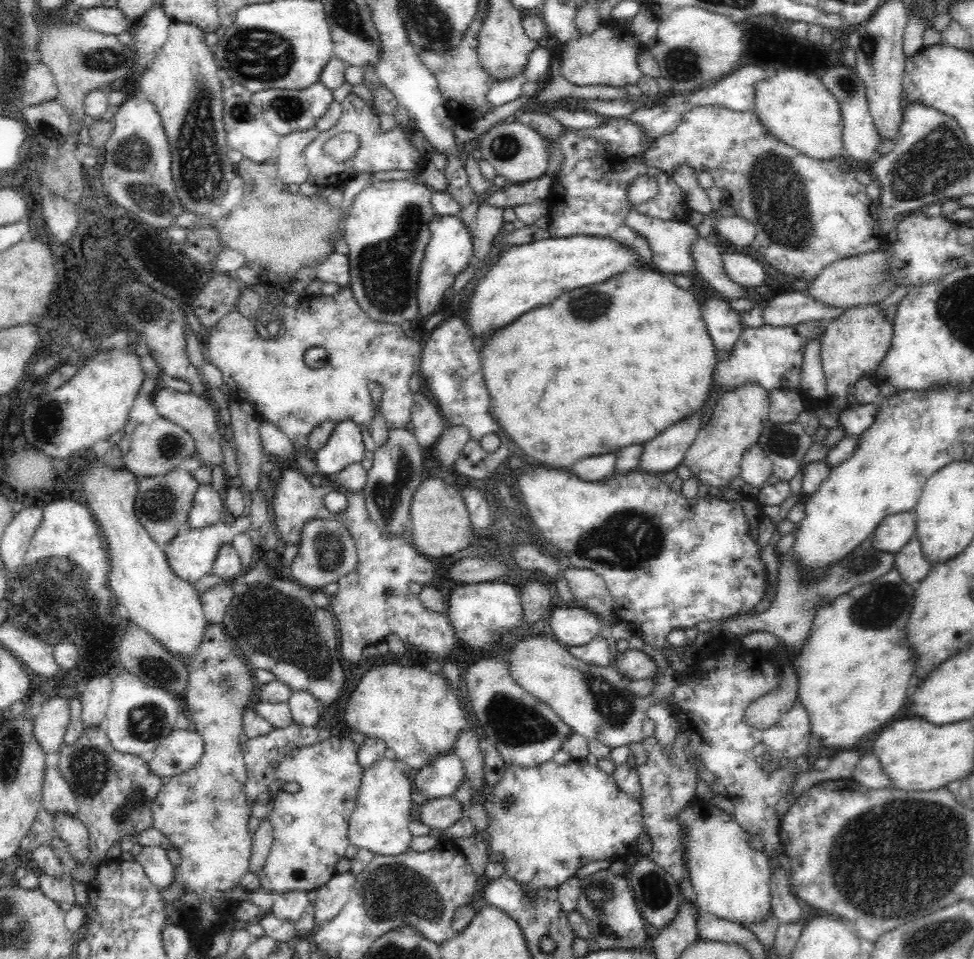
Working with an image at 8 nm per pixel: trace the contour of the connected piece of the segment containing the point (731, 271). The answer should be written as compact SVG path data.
M724 248L721 251L721 261L727 277L736 284L741 286L765 284L766 272L758 259L734 248Z

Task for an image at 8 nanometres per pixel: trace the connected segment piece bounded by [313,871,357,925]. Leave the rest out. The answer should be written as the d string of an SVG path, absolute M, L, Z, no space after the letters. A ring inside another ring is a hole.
M337 872L324 886L317 888L317 898L314 905L314 917L320 925L324 921L332 920L348 902L357 877L347 872Z

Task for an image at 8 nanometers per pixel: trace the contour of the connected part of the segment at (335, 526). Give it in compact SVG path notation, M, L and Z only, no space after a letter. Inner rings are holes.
M314 518L304 524L302 540L298 547L298 555L291 566L295 583L307 590L320 591L324 586L337 582L354 572L357 566L357 546L350 531L339 520L322 520Z

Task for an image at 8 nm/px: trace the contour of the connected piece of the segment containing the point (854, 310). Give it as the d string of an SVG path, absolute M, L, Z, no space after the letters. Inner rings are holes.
M860 305L845 309L838 318L827 322L824 329L820 346L826 392L832 401L845 404L848 386L862 377L872 377L889 352L892 320L888 320L884 309L876 305Z

